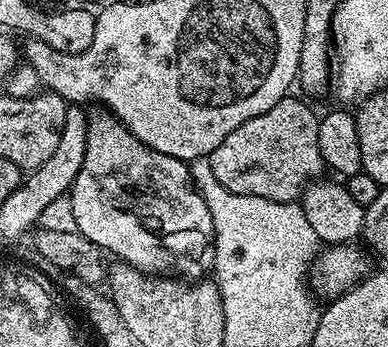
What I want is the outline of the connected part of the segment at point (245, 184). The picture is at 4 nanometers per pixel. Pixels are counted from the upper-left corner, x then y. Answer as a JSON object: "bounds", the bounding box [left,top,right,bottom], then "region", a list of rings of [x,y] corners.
{"bounds":[208,97,326,202],"region":[[[293,97],[281,98],[275,108],[267,108],[267,112],[239,124],[239,128],[235,128],[235,132],[231,132],[231,136],[227,136],[227,140],[223,140],[219,148],[208,155],[211,172],[215,172],[215,180],[219,180],[223,188],[243,196],[263,196],[276,202],[297,202],[305,193],[306,186],[322,177],[321,170],[324,171],[326,165],[319,152],[318,111],[300,102],[305,101],[300,97]]]}

